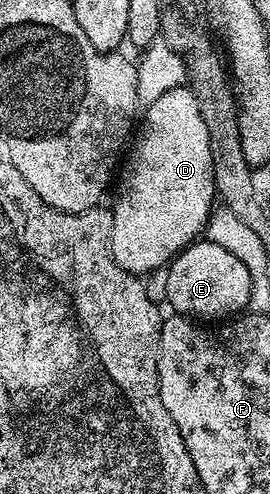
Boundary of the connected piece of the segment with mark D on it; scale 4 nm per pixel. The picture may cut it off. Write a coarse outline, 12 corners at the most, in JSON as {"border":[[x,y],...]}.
{"border":[[187,86],[145,108],[111,210],[110,254],[165,268],[216,203]]}

